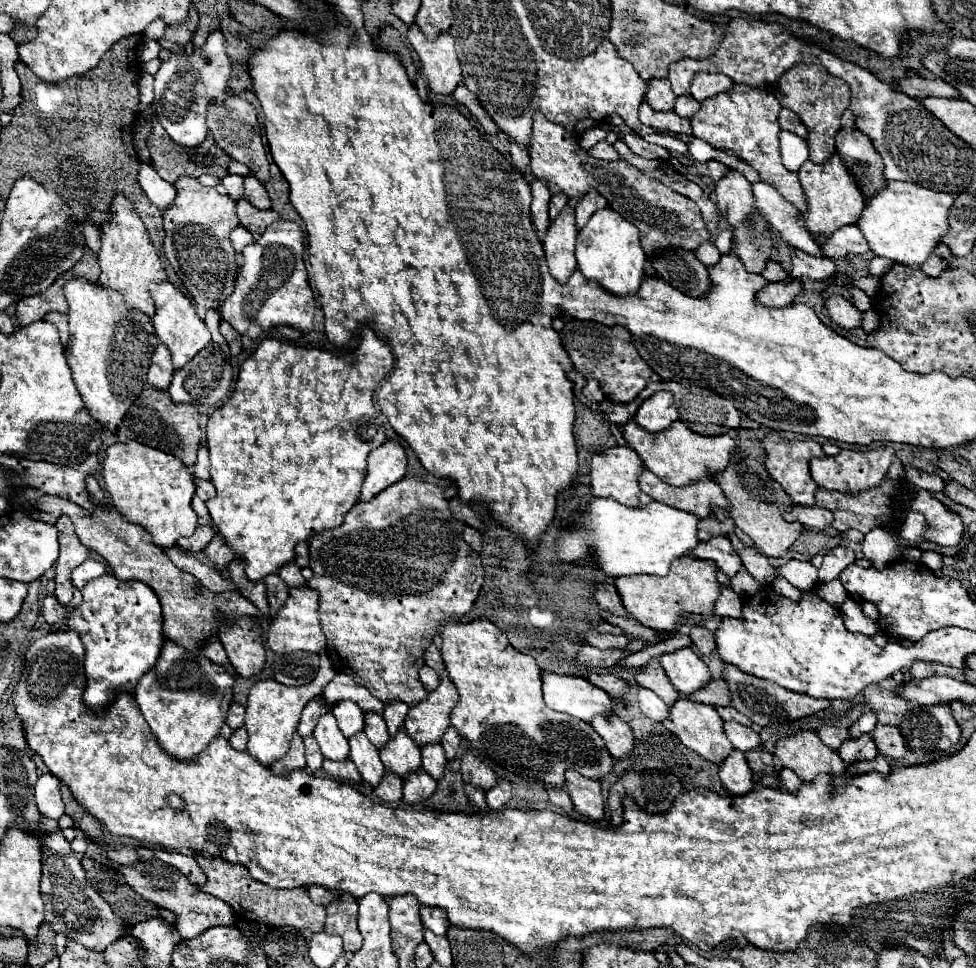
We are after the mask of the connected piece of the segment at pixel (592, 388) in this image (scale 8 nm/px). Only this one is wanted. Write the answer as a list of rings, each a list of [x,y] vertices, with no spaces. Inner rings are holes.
[[[587,378],[587,384],[583,386],[583,396],[585,396],[587,400],[591,400],[591,402],[601,402],[601,400],[605,398],[595,378]]]

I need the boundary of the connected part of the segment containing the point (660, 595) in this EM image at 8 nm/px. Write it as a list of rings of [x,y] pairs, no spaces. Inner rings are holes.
[[[681,556],[673,560],[667,576],[619,576],[615,578],[615,588],[627,610],[627,614],[655,632],[665,632],[675,626],[675,620],[683,616],[689,626],[697,626],[713,616],[713,604],[719,598],[717,568],[709,560],[699,560],[693,556]]]

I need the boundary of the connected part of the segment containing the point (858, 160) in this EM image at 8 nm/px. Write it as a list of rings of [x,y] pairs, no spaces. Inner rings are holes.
[[[841,128],[835,140],[837,152],[869,200],[885,184],[881,156],[875,154],[871,140],[857,128]]]

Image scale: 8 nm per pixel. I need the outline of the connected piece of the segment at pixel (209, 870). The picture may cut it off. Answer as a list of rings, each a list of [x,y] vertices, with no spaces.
[[[203,852],[195,854],[197,864],[201,866],[203,874],[207,876],[205,884],[197,884],[199,890],[213,894],[227,902],[233,910],[237,920],[241,922],[251,922],[251,924],[263,924],[263,926],[293,926],[293,928],[307,928],[311,932],[323,930],[325,924],[325,906],[315,904],[305,886],[291,888],[291,890],[277,890],[277,888],[267,888],[265,884],[259,884],[251,874],[247,872],[245,866],[241,864],[229,864],[223,858],[209,856]]]

